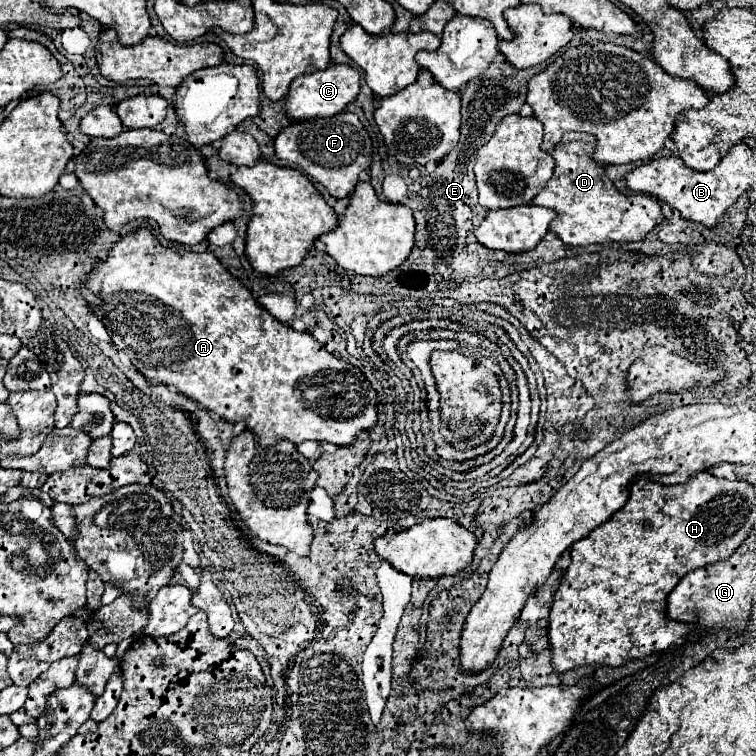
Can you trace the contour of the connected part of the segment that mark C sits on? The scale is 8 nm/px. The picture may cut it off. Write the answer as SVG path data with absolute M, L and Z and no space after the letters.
M331 64L325 70L315 70L311 74L297 76L287 94L287 116L293 122L311 120L311 118L331 118L333 114L339 114L347 108L349 102L353 102L359 94L359 72L347 64Z

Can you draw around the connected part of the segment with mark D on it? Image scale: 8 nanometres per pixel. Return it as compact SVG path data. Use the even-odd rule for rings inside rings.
M567 132L555 146L555 172L535 198L533 204L553 208L557 212L549 230L555 232L567 246L589 246L607 240L613 242L637 242L643 240L655 224L661 224L661 204L653 196L645 194L621 194L607 178L603 166L593 162L595 138L583 132Z

